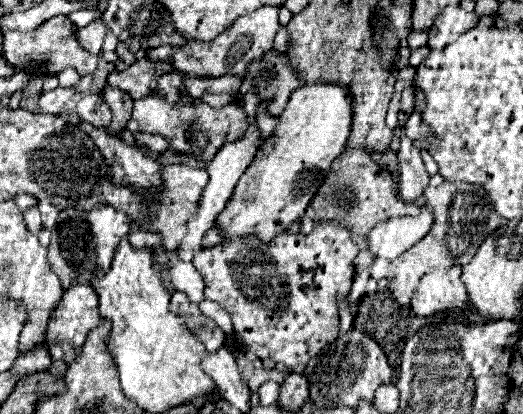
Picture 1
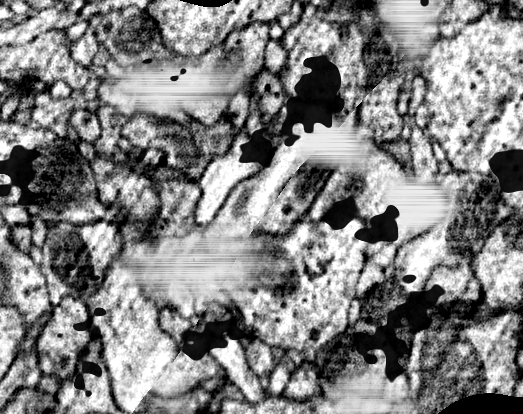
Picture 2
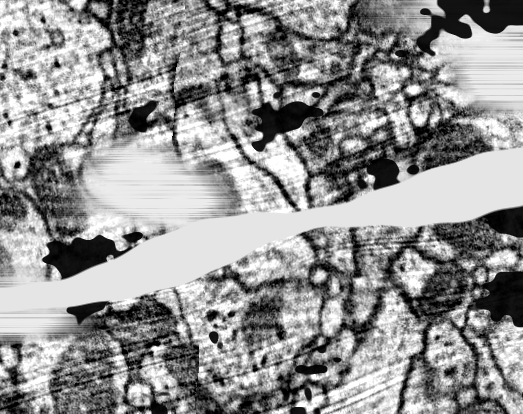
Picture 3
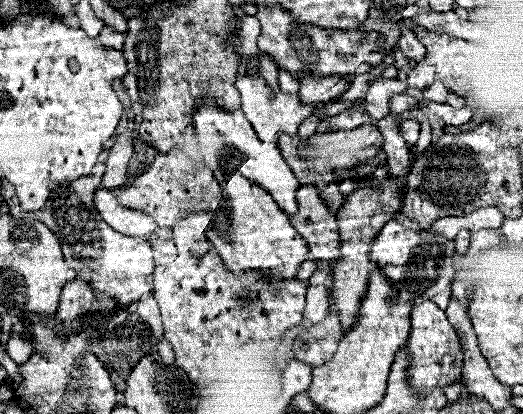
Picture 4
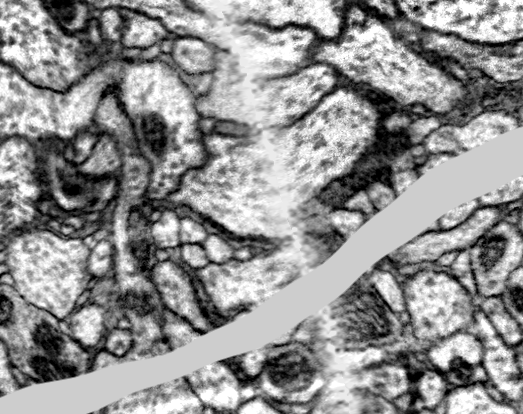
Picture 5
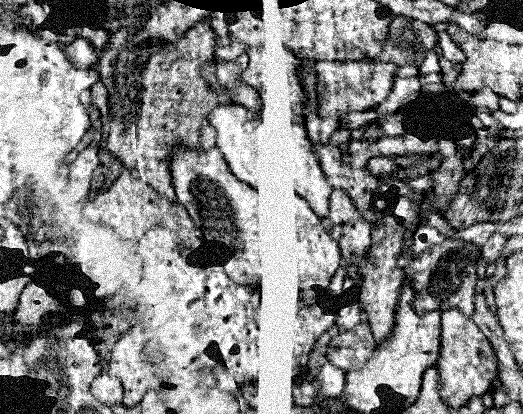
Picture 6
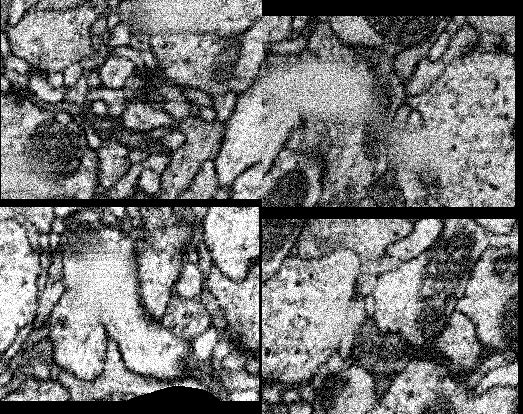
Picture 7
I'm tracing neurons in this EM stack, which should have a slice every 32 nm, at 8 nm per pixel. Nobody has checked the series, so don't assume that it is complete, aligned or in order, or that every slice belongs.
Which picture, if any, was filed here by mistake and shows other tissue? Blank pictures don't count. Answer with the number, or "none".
5

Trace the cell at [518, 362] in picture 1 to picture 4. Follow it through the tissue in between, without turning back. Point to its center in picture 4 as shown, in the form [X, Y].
[19, 349]

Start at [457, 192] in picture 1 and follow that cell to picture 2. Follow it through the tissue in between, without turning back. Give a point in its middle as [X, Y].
[474, 210]

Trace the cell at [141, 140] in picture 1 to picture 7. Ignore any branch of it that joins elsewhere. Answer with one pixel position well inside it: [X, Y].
[173, 141]

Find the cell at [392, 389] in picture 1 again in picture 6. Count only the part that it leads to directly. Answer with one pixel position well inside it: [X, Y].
[105, 389]

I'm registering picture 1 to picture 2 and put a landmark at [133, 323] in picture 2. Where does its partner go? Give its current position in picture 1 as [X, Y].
[142, 310]

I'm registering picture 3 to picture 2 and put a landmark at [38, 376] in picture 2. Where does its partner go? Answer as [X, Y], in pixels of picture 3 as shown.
[475, 385]

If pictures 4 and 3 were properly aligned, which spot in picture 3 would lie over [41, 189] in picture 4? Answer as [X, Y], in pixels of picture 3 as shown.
[24, 160]

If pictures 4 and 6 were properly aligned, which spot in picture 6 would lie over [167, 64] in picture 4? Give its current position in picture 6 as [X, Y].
[148, 97]

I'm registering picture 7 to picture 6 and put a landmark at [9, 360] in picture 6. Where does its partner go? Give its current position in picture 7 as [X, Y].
[477, 390]

